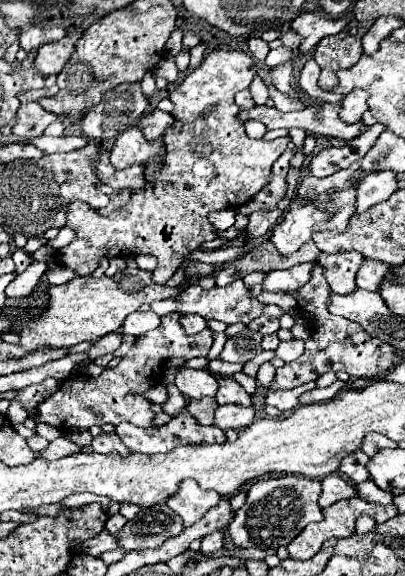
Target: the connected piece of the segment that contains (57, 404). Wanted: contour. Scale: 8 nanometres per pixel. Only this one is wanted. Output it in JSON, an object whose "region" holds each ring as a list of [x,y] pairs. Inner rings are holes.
{"region":[[[180,313],[162,317],[162,325],[154,331],[138,337],[132,349],[112,369],[104,369],[100,377],[70,377],[60,389],[38,405],[38,419],[60,429],[90,429],[92,425],[120,425],[124,421],[136,427],[156,427],[152,403],[144,397],[144,391],[160,383],[162,366],[170,357],[206,357],[212,347],[212,333],[202,331],[198,335],[186,335],[178,323]]]}

